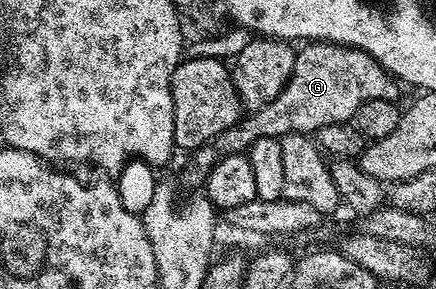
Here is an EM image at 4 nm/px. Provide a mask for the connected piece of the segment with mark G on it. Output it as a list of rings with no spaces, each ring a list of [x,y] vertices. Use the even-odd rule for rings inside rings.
[[[326,42],[304,43],[295,53],[295,69],[281,94],[277,94],[277,98],[273,98],[273,102],[264,108],[244,115],[239,123],[217,134],[217,138],[194,149],[190,153],[191,161],[183,172],[183,180],[191,187],[189,189],[198,189],[206,185],[207,176],[221,157],[246,153],[257,138],[281,137],[294,132],[314,134],[321,130],[321,126],[333,126],[333,122],[346,124],[354,121],[359,107],[365,102],[373,102],[373,98],[398,101],[398,87],[400,85],[395,77],[359,48]]]

